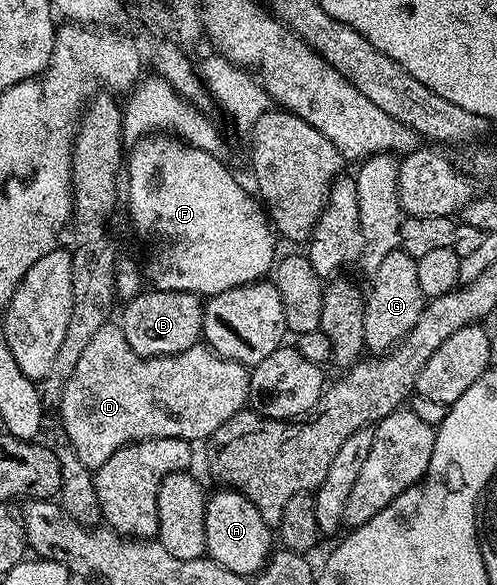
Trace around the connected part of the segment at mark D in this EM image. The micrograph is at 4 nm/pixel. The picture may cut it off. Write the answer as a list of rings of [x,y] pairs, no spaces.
[[[106,324],[91,336],[91,344],[83,348],[71,380],[63,388],[61,426],[67,442],[77,453],[78,460],[88,468],[101,466],[122,446],[146,442],[149,438],[183,438],[208,440],[231,416],[235,416],[249,400],[250,371],[240,362],[221,358],[204,344],[187,348],[187,352],[170,358],[140,358],[127,344],[120,325]]]

